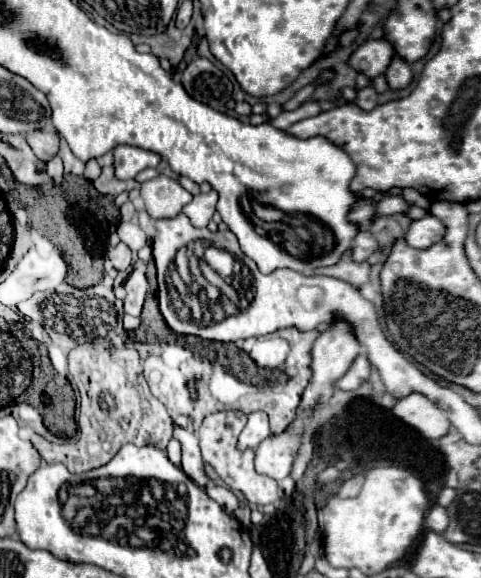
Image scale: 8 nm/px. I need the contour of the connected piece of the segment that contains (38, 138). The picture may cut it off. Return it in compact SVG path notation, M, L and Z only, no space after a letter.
M31 131L25 135L27 139L27 145L33 149L35 157L41 159L41 161L49 161L57 155L57 149L59 149L59 137L55 131L51 133L45 133L45 131Z

